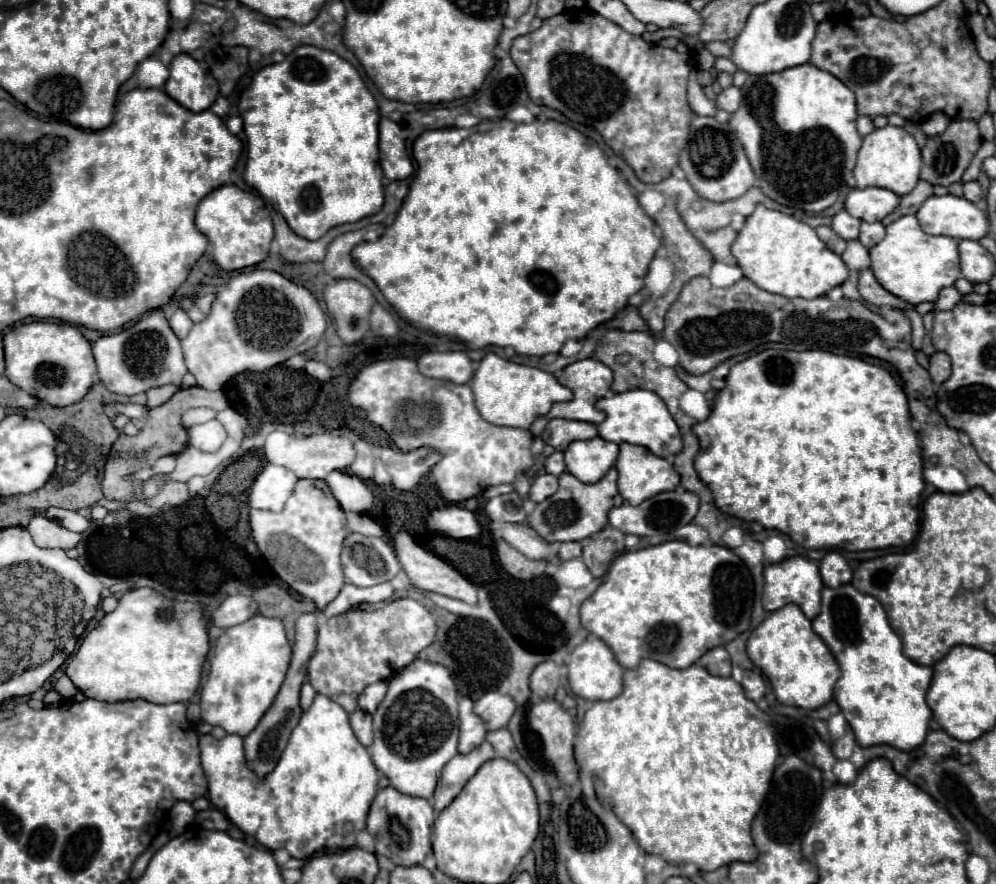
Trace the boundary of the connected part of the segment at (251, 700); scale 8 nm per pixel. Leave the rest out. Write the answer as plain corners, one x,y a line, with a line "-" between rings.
254,615
246,623
226,629
216,643
210,673
202,687
202,721
220,725
226,733
248,735
278,695
290,665
290,657
292,645
286,639
282,621
276,617

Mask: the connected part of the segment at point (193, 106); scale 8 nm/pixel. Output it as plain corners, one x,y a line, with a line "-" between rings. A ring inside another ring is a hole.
180,53
170,63
170,77
164,85
164,91
174,97
182,107
200,113
210,109
218,97
216,79
206,73
196,59
186,53

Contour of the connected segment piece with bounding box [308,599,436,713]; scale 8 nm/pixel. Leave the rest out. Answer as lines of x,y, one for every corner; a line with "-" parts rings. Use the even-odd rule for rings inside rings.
396,599
378,611
350,609
320,625
318,647
308,665
310,685
352,713
366,685
390,679
396,671
414,661
424,647
434,643
434,639
436,623
428,609
414,599

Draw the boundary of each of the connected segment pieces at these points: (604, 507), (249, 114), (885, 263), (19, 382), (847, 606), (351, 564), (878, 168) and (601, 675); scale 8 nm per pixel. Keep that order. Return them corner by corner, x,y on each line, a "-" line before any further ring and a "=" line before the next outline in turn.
614,467
606,473
606,477
602,481
598,481
594,485
586,485
586,483
578,481
574,475
562,473
558,493
554,493
554,497
548,497
546,501
538,503
534,513
528,517
530,527
540,537
544,537
548,543
582,541
582,539
598,533
600,529
604,529
608,525
608,511
612,507
624,503
624,499
620,497
620,493
616,489
616,479
618,479
618,471
=
302,45
302,47
294,49
290,55
286,55
286,59
282,63
274,63
274,65
268,65
264,69
260,69
254,75
252,85
242,93
238,109
240,109
240,115
244,119
244,131
246,131
246,137
248,137
248,163
246,163
246,171
244,171
244,181
252,189
256,189
266,201
270,201
284,215
284,219
288,221
290,229
294,229
294,233
298,233
300,237
306,237
306,239
320,239
322,235
326,235
328,229
332,229
336,225
360,221
360,219
364,219
368,215
374,215
382,209
384,185
382,185
382,167
380,167
380,161
378,161
378,121
380,121
380,113
378,113
376,99
366,89
360,73
346,59
338,57
332,51
324,51
324,49
318,49
318,47
312,47
312,45
=
914,215
900,217
886,227
886,237
870,249
872,273
878,283
892,295
918,305
922,301
936,301
944,287
950,287
960,277
958,241
952,237
934,237
920,229
=
32,321
4,335
6,377
22,391
54,407
78,403
94,383
96,365
88,339
68,323
=
842,585
842,589
824,587
822,611
812,621
812,627
826,641
826,645
830,647
842,669
842,677
834,687
834,699
838,701
846,721
850,723
856,741
862,747
886,743
900,751
912,751
920,747
930,731
930,721
932,721
932,709
926,705
926,691
932,681
932,667
918,665
902,653
902,641
892,631
884,607
874,597
860,593
852,585
=
350,533
344,539
342,567
344,567
346,581
352,583
352,585
358,585
358,587
370,587
370,585
378,585
378,583
390,581
400,571
396,553
394,553
392,545
386,539
380,539
380,537
364,537
360,533
=
886,125
882,129
874,129
870,135
864,137
862,147
858,151
858,161
854,167
856,187
884,187
898,195
910,193
916,183
922,167
921,149
916,145
914,137
904,127
=
590,637
584,643
580,643
572,651
568,661
568,685
572,693
588,701
600,701
600,699
606,701
618,697
622,693
622,675
624,675
622,665
616,661
610,647
598,637

